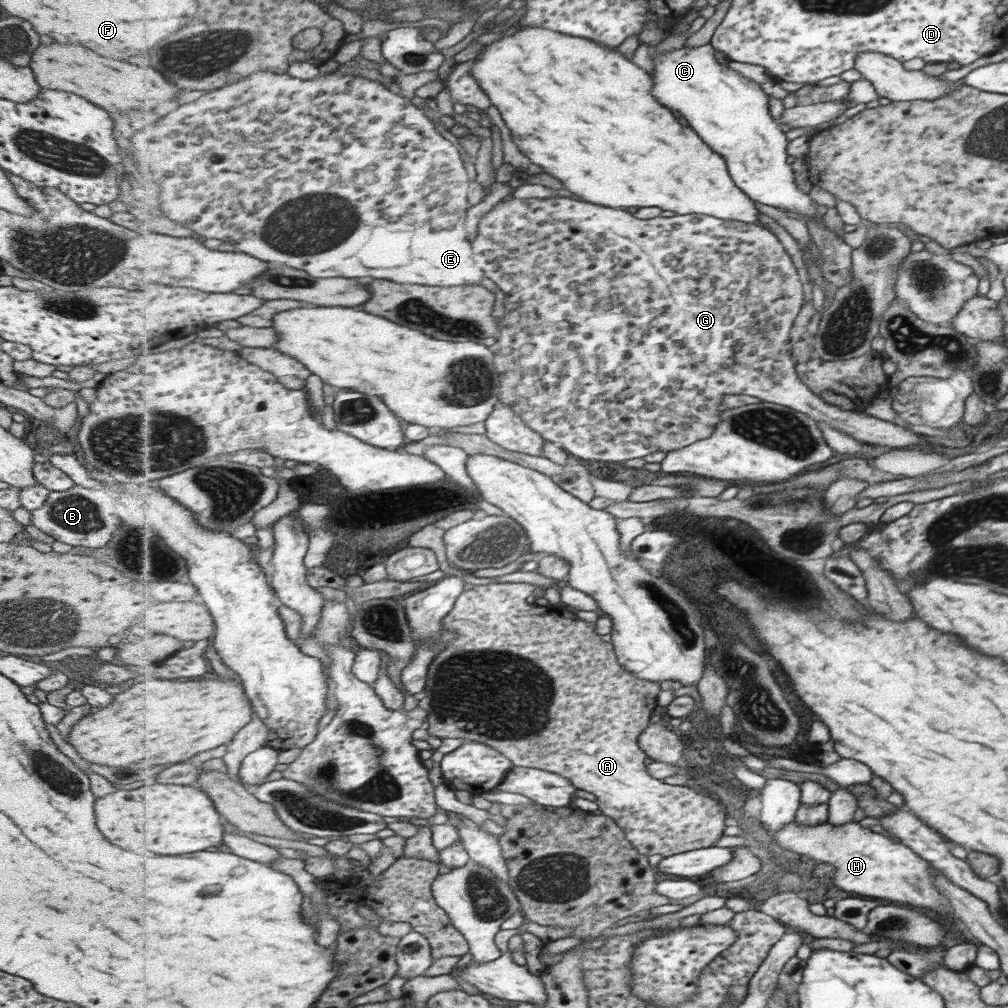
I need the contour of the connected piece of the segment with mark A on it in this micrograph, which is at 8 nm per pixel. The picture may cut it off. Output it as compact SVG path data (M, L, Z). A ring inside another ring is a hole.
M490 583L486 586L468 587L456 600L451 614L443 620L444 630L453 630L456 637L446 645L445 652L441 652L433 660L431 670L429 670L426 695L419 701L419 706L428 713L428 734L439 739L463 738L465 741L482 742L504 754L517 766L540 768L568 778L573 786L577 786L578 790L597 796L601 814L609 816L625 832L627 841L631 842L641 854L647 856L660 854L663 858L667 858L674 854L713 846L713 843L721 838L725 832L727 814L722 803L719 804L715 796L701 795L691 783L684 785L665 784L661 779L653 778L647 772L645 762L647 762L648 754L640 746L640 736L650 725L649 718L651 718L653 710L657 708L657 696L661 692L659 682L637 678L632 671L625 670L617 657L613 642L605 642L596 631L596 622L585 622L574 613L566 612L562 607L549 608L544 602L537 603L537 605L529 604L527 598L532 596L535 588L531 584Z

